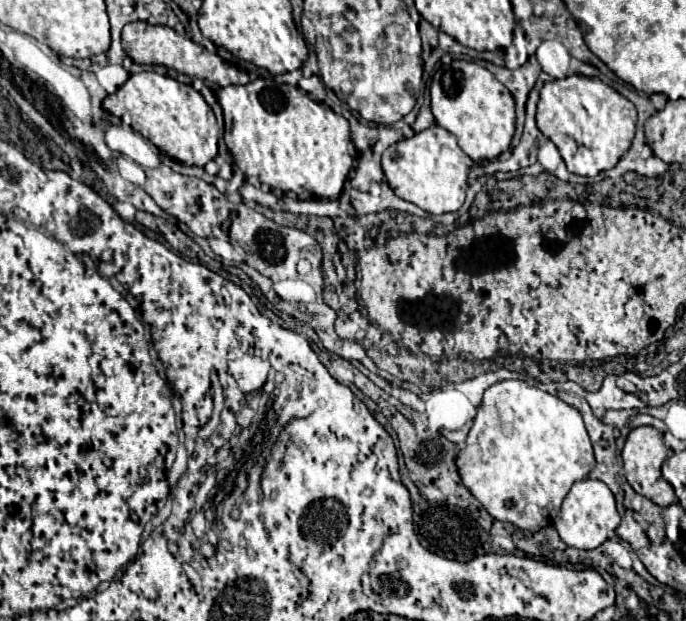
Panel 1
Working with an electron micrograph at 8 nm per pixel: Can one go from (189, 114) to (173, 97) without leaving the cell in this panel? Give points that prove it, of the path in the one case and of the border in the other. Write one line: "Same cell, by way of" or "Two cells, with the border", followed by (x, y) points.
Same cell, by way of (182, 106)

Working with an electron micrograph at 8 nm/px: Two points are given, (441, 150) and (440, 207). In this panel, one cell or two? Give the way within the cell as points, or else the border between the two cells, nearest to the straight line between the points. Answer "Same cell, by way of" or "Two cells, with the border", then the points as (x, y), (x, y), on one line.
Same cell, by way of (444, 178)

